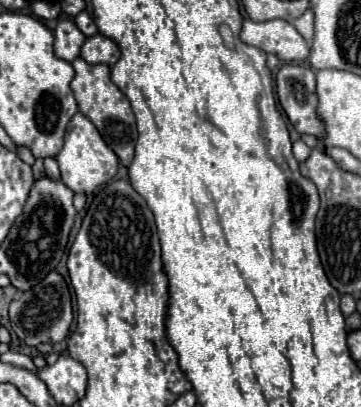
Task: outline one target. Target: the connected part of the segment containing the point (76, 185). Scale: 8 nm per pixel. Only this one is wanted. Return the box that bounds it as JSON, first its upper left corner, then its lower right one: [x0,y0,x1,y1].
[57,112,119,196]

